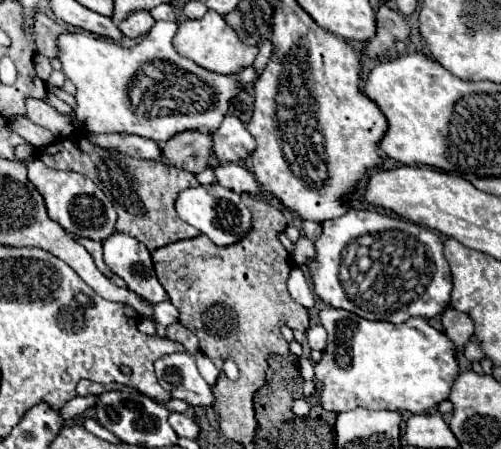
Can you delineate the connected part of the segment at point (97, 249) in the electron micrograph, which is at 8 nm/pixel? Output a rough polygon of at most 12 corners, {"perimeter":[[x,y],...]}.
{"perimeter":[[75,237],[82,244],[96,264],[104,268],[104,274],[111,274],[103,260],[102,242]]}

